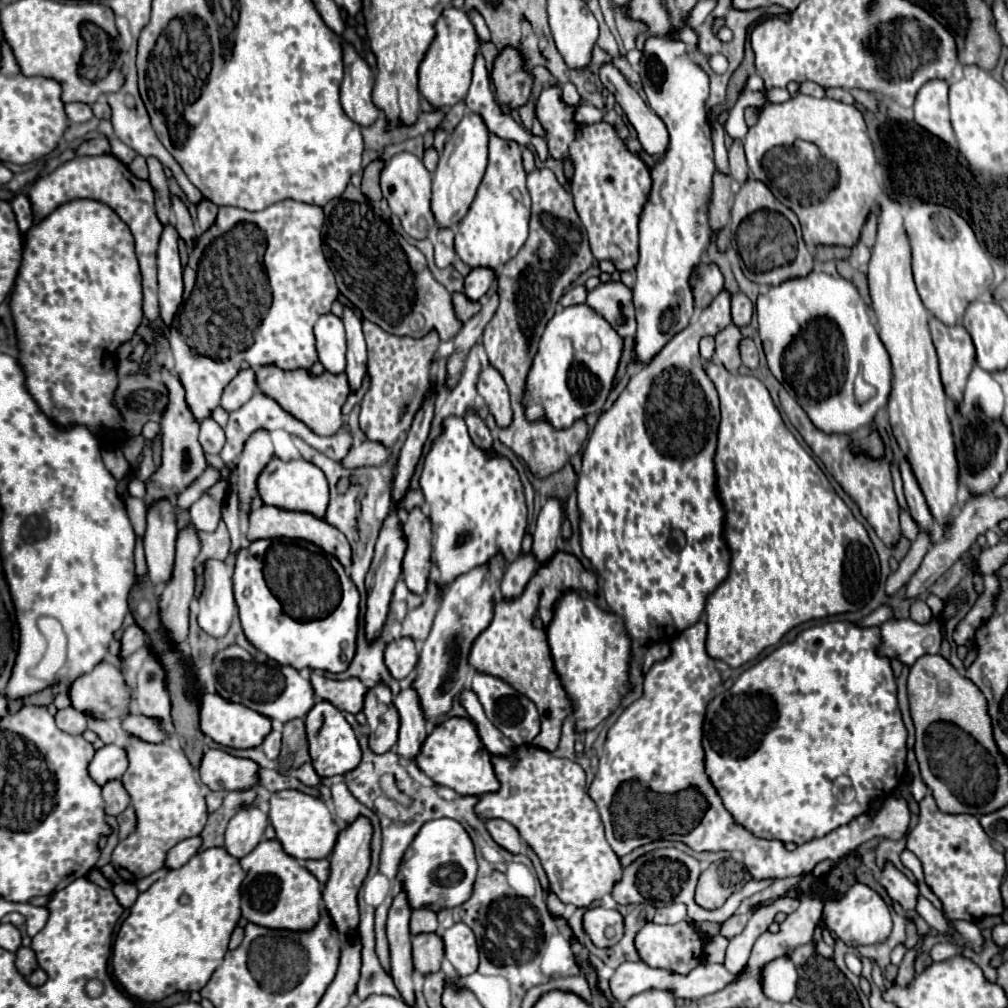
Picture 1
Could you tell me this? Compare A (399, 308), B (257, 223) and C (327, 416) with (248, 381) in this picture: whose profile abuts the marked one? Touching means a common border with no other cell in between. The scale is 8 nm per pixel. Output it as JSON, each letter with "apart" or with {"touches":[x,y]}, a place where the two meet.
{"A":"apart","B":{"touches":[230,381]},"C":{"touches":[255,378]}}

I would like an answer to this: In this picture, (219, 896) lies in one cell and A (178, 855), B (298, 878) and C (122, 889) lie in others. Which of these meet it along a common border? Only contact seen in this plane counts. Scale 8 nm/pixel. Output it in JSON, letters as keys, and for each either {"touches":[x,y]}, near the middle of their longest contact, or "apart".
{"A":{"touches":[184,863]},"B":{"touches":[240,885]},"C":{"touches":[135,900]}}

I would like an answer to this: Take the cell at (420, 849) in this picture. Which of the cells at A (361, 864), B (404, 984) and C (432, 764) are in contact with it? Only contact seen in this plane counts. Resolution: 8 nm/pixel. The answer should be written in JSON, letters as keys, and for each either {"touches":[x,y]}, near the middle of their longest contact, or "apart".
{"A":"apart","B":{"touches":[407,898]},"C":"apart"}

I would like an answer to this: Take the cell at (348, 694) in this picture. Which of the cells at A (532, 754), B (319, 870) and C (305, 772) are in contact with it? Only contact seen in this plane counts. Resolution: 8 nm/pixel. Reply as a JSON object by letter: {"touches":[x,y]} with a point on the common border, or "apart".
{"A":"apart","B":"apart","C":"apart"}

